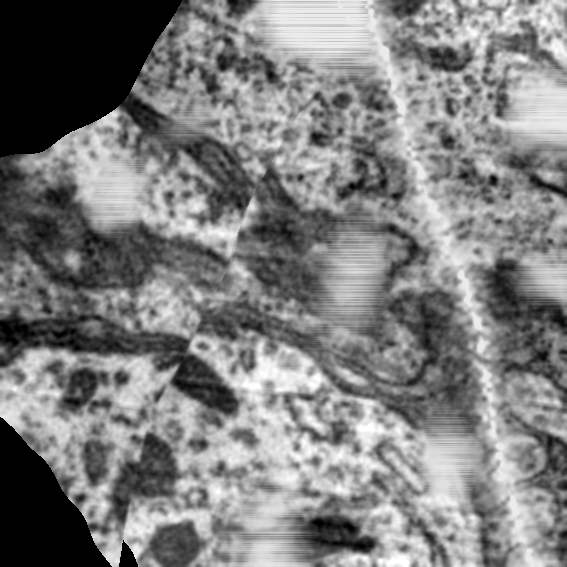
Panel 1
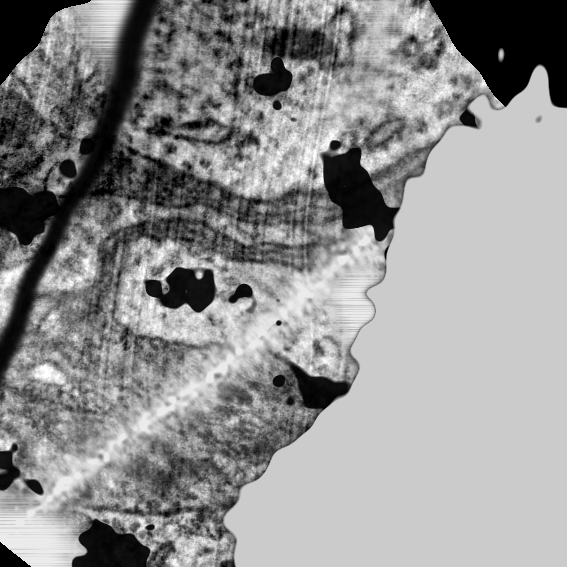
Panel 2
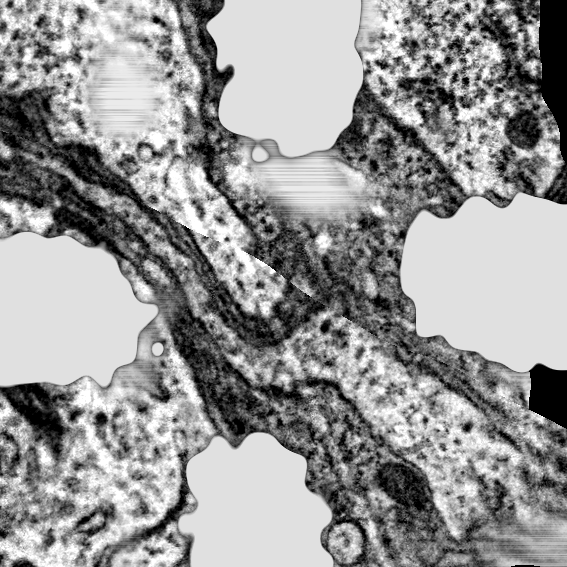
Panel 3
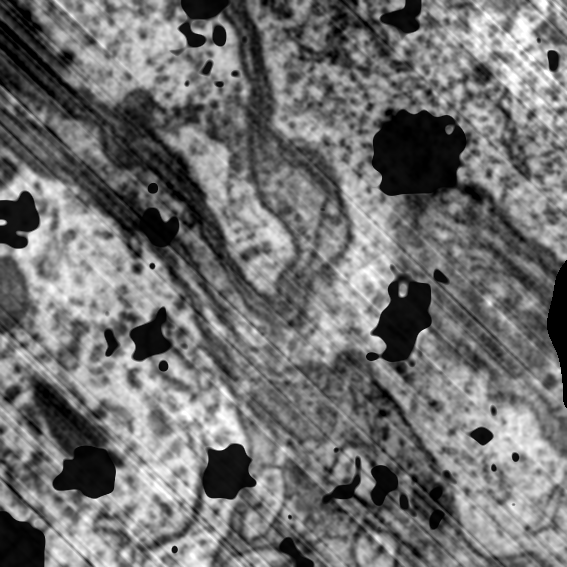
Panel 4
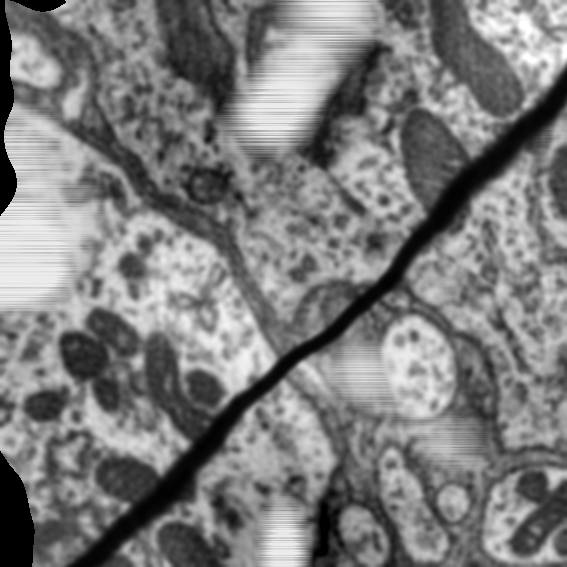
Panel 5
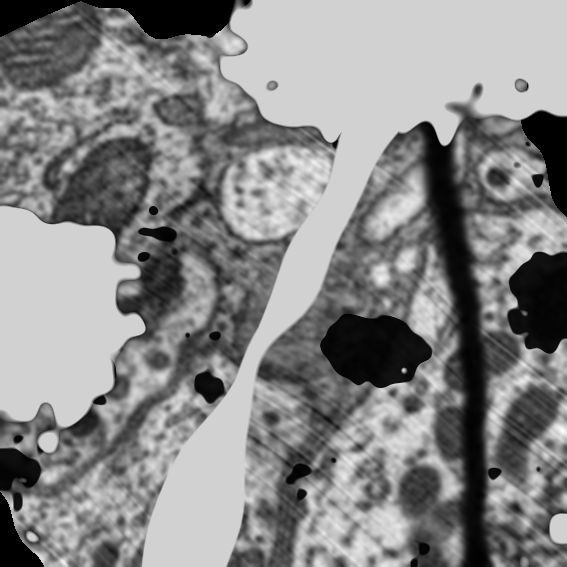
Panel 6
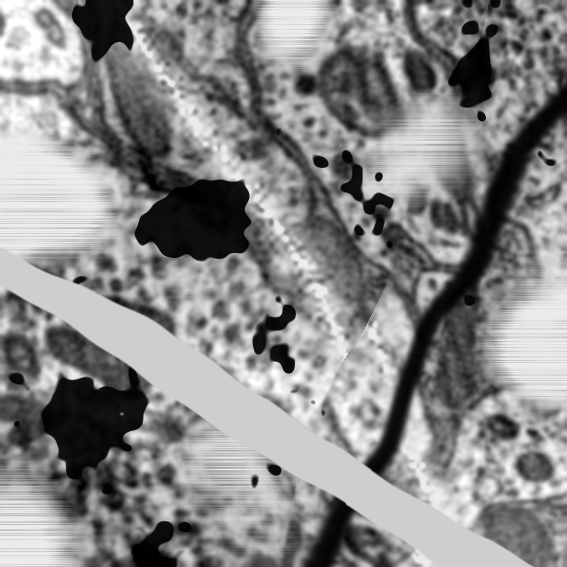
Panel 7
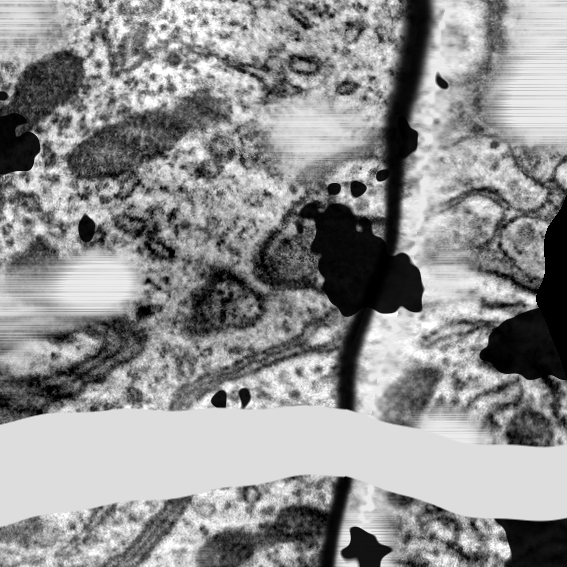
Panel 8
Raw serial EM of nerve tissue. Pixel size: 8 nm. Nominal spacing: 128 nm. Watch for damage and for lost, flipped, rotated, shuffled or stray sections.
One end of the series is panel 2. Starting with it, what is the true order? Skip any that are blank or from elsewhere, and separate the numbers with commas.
2, 3, 4, 1, 8, 5, 6, 7

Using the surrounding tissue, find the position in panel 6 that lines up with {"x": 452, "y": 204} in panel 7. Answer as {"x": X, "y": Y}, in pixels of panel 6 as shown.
{"x": 149, "y": 247}

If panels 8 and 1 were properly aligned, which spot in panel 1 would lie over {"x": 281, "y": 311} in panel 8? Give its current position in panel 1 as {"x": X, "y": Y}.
{"x": 355, "y": 325}

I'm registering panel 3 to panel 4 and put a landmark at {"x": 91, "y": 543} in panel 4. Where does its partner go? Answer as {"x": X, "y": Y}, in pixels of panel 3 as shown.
{"x": 75, "y": 546}

